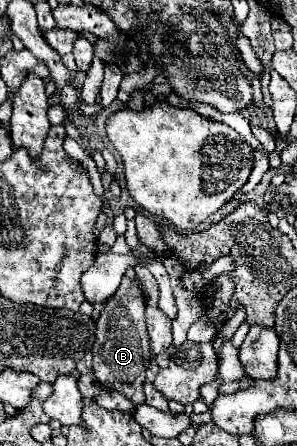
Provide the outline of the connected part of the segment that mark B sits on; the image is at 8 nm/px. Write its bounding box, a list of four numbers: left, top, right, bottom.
[93,278,151,404]

